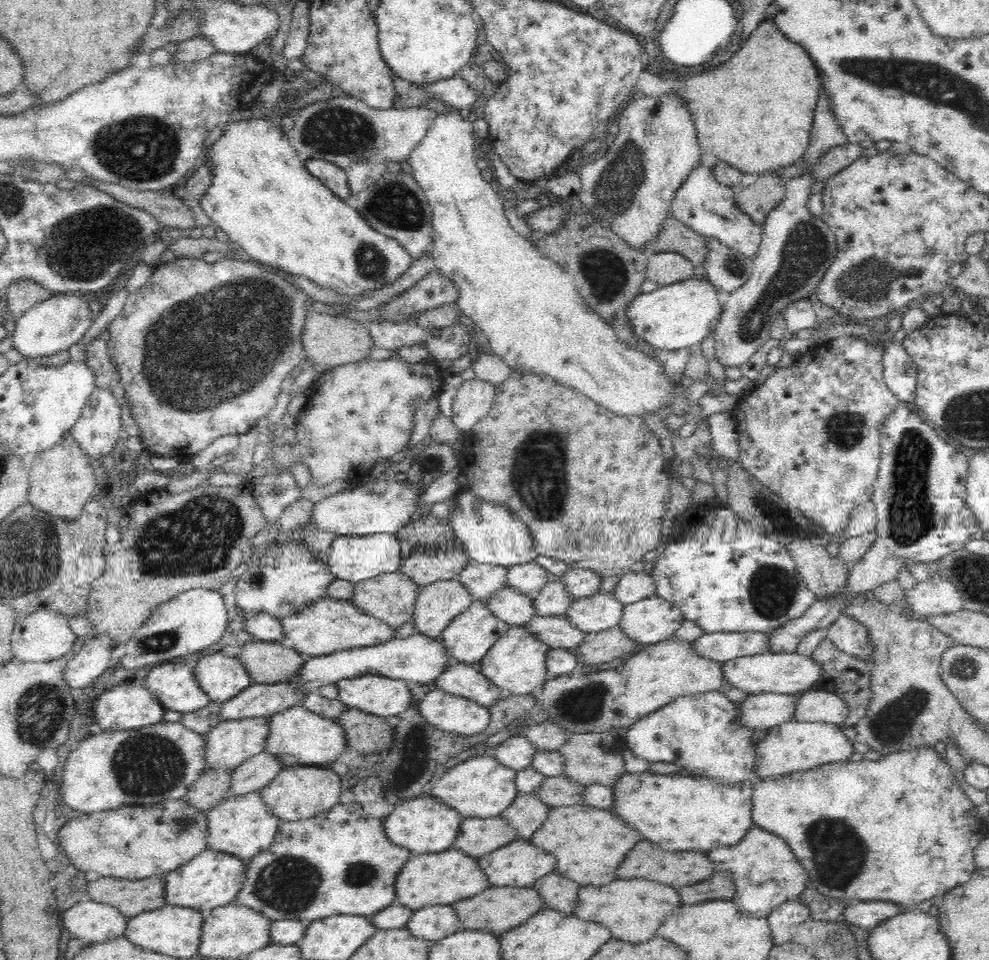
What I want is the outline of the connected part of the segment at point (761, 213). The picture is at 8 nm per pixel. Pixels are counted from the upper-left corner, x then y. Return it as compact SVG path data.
M764 173L757 181L747 187L733 191L736 211L750 217L752 223L762 227L767 216L784 200L787 193L785 181Z

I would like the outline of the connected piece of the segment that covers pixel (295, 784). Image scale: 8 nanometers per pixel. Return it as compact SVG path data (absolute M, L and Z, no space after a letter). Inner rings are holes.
M295 765L286 766L263 792L266 804L282 820L309 819L318 813L325 813L340 803L340 794L344 790L343 779L332 769L325 766Z

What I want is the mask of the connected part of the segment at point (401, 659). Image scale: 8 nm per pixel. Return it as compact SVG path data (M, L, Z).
M422 632L403 639L394 639L376 646L338 651L319 657L308 657L301 670L307 690L314 691L322 684L338 682L344 678L364 675L384 675L394 680L429 684L435 686L448 667L457 662L448 645L441 637L428 636Z

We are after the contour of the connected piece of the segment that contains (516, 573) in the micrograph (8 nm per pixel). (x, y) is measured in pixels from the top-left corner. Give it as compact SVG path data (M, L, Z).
M536 561L510 567L507 577L508 586L530 594L536 594L552 579L549 570Z

